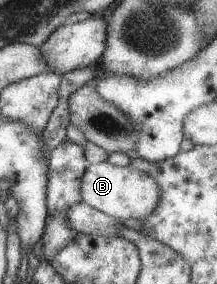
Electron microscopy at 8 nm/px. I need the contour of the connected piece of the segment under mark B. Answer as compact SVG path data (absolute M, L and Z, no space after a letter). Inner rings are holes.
M107 161L90 164L82 176L80 193L83 202L121 222L129 218L147 218L159 204L159 183L148 173L129 164L118 167Z

